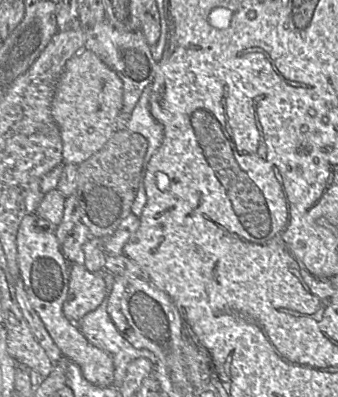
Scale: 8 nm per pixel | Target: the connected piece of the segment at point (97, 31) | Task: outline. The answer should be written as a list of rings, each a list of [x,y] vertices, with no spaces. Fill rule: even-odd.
[[[102,21],[91,27],[86,27],[84,49],[95,53],[119,76],[123,84],[122,111],[131,116],[143,91],[150,85],[155,74],[156,62],[146,38],[139,30],[121,31],[112,27],[107,21]]]

